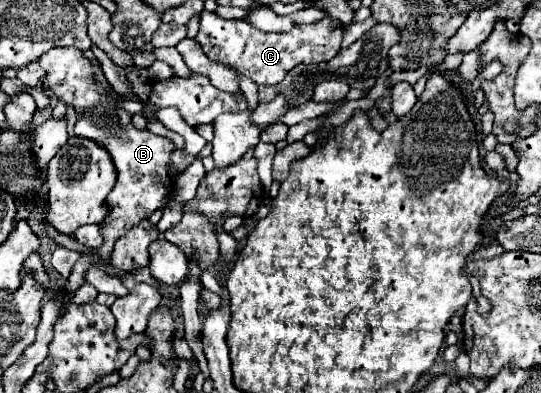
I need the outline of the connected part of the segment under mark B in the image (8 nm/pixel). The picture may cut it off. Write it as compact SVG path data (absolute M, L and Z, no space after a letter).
M52 48L38 58L38 64L46 70L46 84L50 86L50 90L62 102L76 108L78 122L74 126L74 134L94 138L94 140L98 140L98 144L108 148L110 156L114 156L114 166L118 170L116 186L112 188L112 192L106 198L106 204L110 206L110 214L102 222L104 244L90 256L82 256L76 262L72 274L68 276L68 280L64 284L66 292L74 294L76 288L80 288L84 282L86 268L92 268L90 260L94 260L94 256L102 256L108 262L114 242L122 234L126 234L134 224L138 224L144 218L150 218L152 212L156 212L158 208L162 208L168 202L170 192L172 192L172 178L168 176L166 166L170 162L170 152L174 150L174 142L164 136L156 136L148 130L144 130L144 132L136 130L130 122L132 114L122 110L118 106L118 102L114 98L110 98L110 94L100 84L96 84L90 60L84 58L78 48Z

